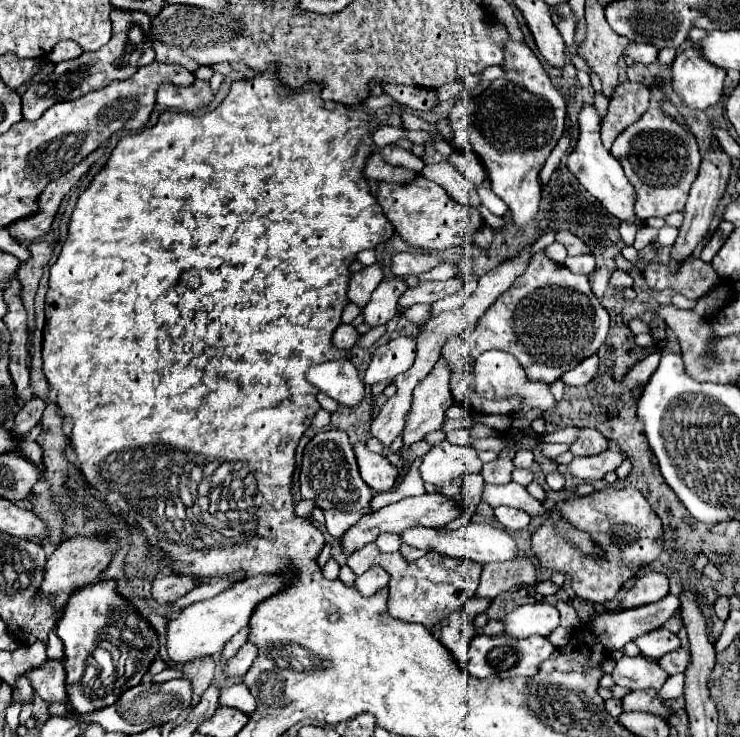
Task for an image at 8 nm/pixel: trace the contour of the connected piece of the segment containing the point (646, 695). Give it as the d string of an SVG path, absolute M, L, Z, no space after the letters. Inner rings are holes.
M636 690L630 692L624 700L624 712L650 712L662 718L668 718L674 710L670 710L662 700L656 698L656 690Z

